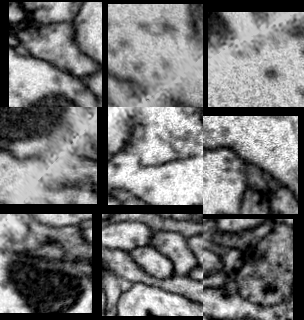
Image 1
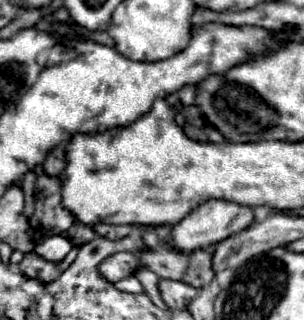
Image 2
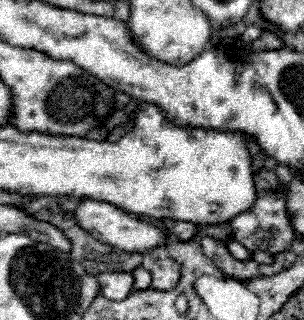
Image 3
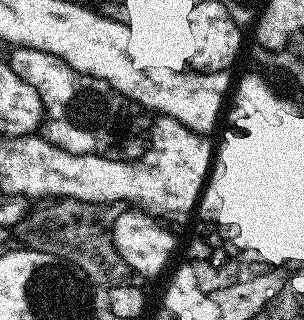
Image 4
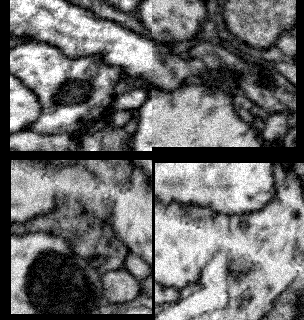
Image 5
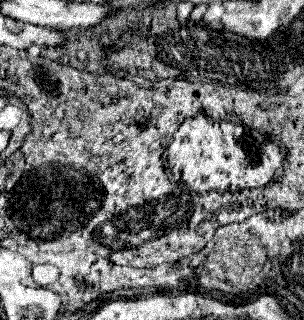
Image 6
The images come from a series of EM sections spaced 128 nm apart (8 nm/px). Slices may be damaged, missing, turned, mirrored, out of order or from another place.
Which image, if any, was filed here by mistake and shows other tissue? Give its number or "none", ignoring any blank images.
6

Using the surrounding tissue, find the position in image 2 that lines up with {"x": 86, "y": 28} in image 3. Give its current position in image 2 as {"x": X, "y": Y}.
{"x": 227, "y": 32}

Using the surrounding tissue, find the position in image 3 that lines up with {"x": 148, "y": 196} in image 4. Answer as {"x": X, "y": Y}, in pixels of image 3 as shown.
{"x": 124, "y": 183}

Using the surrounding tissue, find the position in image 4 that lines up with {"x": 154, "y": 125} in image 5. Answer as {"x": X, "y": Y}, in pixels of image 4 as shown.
{"x": 191, "y": 156}

